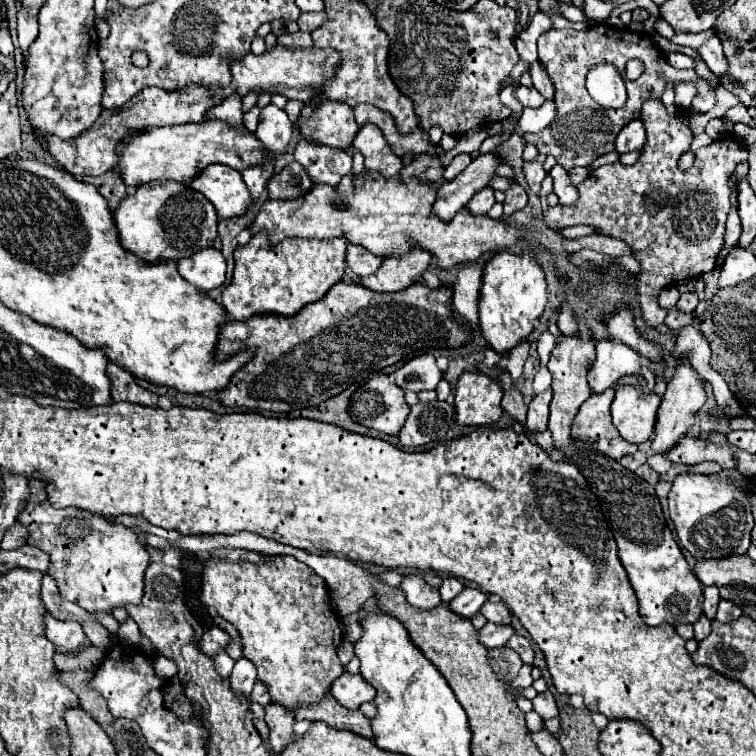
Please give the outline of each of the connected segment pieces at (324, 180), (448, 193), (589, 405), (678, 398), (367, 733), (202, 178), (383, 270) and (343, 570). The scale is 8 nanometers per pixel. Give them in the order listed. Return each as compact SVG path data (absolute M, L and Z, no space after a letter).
M300 138L294 150L294 160L302 164L314 184L328 184L336 188L342 176L352 176L352 156L346 150L316 146L306 138Z
M480 154L476 156L470 166L466 166L454 180L442 180L436 192L436 202L432 214L440 218L442 222L450 222L466 204L470 198L488 186L490 178L494 176L494 170L502 164L502 160L494 154Z
M614 390L602 394L592 394L578 410L572 422L572 438L588 444L590 450L606 454L612 460L620 460L626 454L638 450L636 444L622 440L610 418L610 404L614 400Z
M682 354L682 362L676 366L676 370L674 370L670 382L668 382L666 394L662 398L662 404L658 408L658 422L656 422L656 430L654 430L656 432L656 438L652 442L652 450L658 452L658 454L664 454L672 446L676 446L676 442L680 438L684 438L686 432L688 432L688 428L694 424L694 416L702 408L704 402L706 402L706 386L704 386L704 380L692 368L688 356Z
M326 692L326 698L320 704L298 706L298 710L294 710L294 716L296 720L322 720L330 728L350 730L364 738L374 736L370 728L370 720L362 716L360 710L346 710L344 706L340 706L330 692Z
M208 166L188 186L202 192L214 204L218 218L236 218L250 208L252 198L242 174L238 170L230 170L230 166Z
M412 248L404 256L386 256L374 274L362 278L362 284L374 292L398 292L418 282L428 264L430 254L426 250Z
M300 550L298 560L314 568L314 572L328 584L330 598L340 616L358 612L368 598L374 596L374 574L364 572L358 564L338 556L316 556Z

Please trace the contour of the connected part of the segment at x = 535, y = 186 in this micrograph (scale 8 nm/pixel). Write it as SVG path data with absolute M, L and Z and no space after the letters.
M536 156L534 160L524 162L524 166L522 166L524 176L526 176L526 182L528 182L528 186L530 186L530 190L534 194L540 194L540 184L542 184L542 180L546 176L546 172L542 168L542 162L544 160L546 160L546 156Z

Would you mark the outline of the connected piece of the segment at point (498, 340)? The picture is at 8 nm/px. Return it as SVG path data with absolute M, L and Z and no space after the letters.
M502 250L494 254L482 276L482 290L478 300L480 328L488 344L498 352L510 352L520 340L532 334L534 320L544 312L546 306L546 276L534 254L530 252L510 252Z

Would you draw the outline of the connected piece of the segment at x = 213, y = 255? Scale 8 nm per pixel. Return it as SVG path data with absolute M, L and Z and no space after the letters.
M206 248L190 258L178 262L178 272L184 280L196 288L208 292L224 284L226 280L226 260L220 250Z

